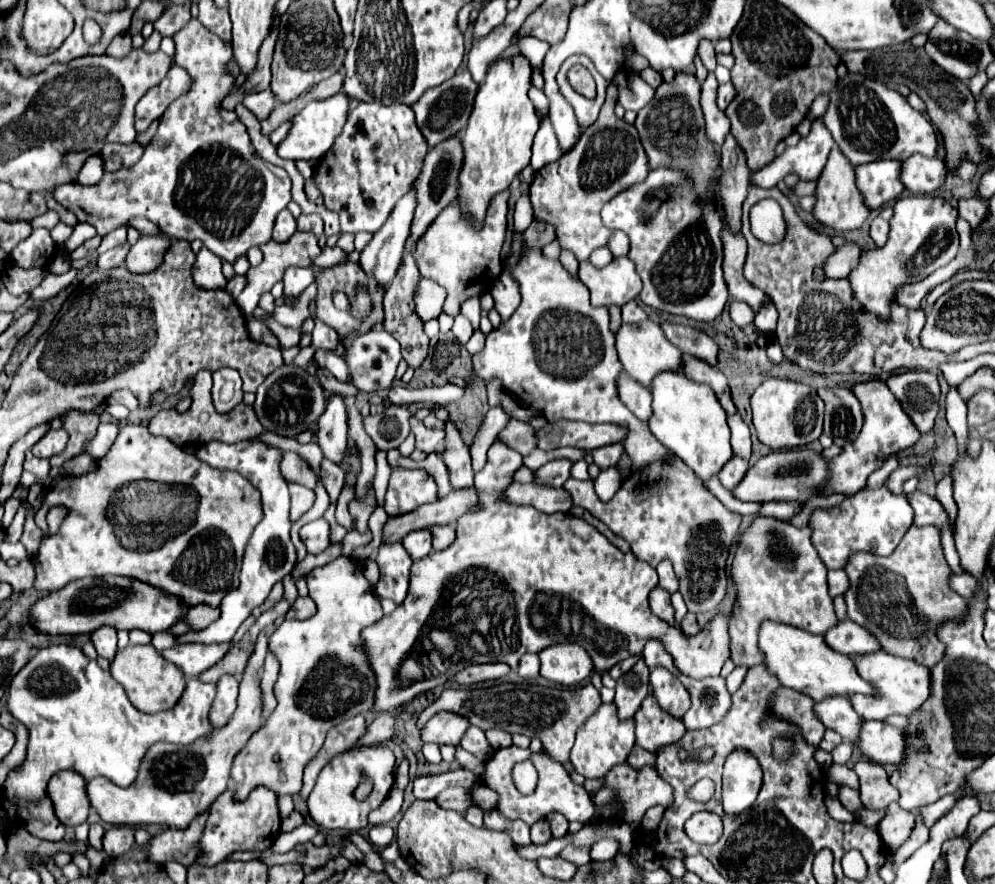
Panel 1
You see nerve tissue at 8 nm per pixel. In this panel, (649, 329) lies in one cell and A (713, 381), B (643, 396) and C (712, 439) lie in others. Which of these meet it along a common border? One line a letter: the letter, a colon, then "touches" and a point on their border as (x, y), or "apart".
A: touches (682, 364)
B: touches (636, 381)
C: touches (662, 373)

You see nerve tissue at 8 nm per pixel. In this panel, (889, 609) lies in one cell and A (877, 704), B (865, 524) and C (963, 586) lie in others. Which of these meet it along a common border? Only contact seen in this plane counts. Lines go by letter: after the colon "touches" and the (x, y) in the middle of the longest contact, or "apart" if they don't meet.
A: touches (907, 658)
B: touches (877, 554)
C: touches (955, 590)

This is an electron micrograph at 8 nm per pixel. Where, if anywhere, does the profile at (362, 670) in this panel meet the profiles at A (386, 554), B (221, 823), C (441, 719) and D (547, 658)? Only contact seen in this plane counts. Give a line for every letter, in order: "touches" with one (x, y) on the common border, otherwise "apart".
A: touches (376, 593)
B: touches (251, 792)
C: apart
D: apart

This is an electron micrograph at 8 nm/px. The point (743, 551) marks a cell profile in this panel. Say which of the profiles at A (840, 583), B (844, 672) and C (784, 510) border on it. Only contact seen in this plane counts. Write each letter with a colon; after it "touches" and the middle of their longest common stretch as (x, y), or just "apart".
A: touches (828, 586)
B: touches (787, 625)
C: touches (772, 517)

